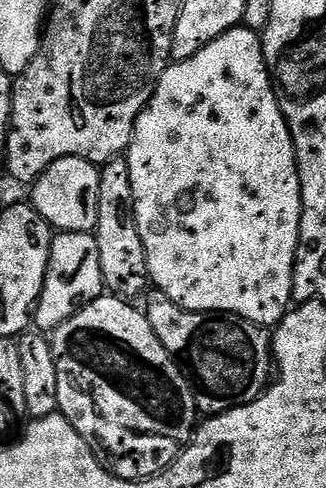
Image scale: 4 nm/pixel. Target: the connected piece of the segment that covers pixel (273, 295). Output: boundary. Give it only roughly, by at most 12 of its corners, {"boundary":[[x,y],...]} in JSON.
{"boundary":[[260,34],[168,64],[127,150],[150,284],[274,327],[301,231]]}

